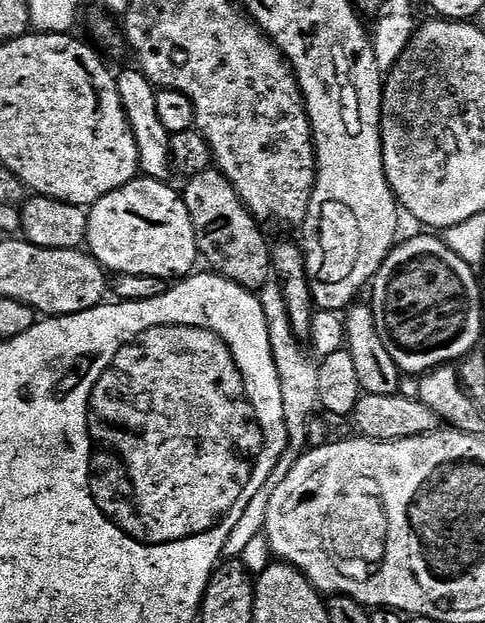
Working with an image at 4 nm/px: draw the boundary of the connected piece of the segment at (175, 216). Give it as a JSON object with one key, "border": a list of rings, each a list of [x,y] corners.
{"border":[[[138,176],[90,205],[85,244],[108,273],[171,280],[194,271],[199,260],[198,236],[187,203],[180,191],[170,186],[166,181]]]}

